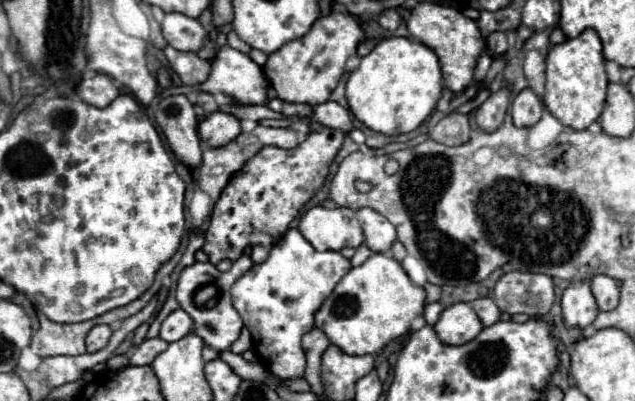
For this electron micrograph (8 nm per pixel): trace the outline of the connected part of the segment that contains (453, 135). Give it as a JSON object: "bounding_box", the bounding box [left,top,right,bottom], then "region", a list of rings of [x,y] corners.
{"bounding_box":[429,113,471,145],"region":[[[449,113],[445,115],[435,127],[433,133],[429,135],[433,141],[443,143],[443,145],[463,145],[471,137],[471,125],[469,117],[463,113]]]}

